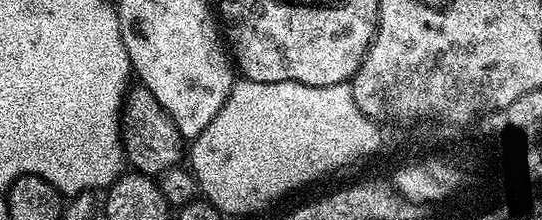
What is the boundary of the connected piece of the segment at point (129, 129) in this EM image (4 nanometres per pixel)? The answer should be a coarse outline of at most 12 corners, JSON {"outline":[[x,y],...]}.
{"outline":[[142,83],[121,105],[134,172],[162,175],[183,157],[180,126]]}

